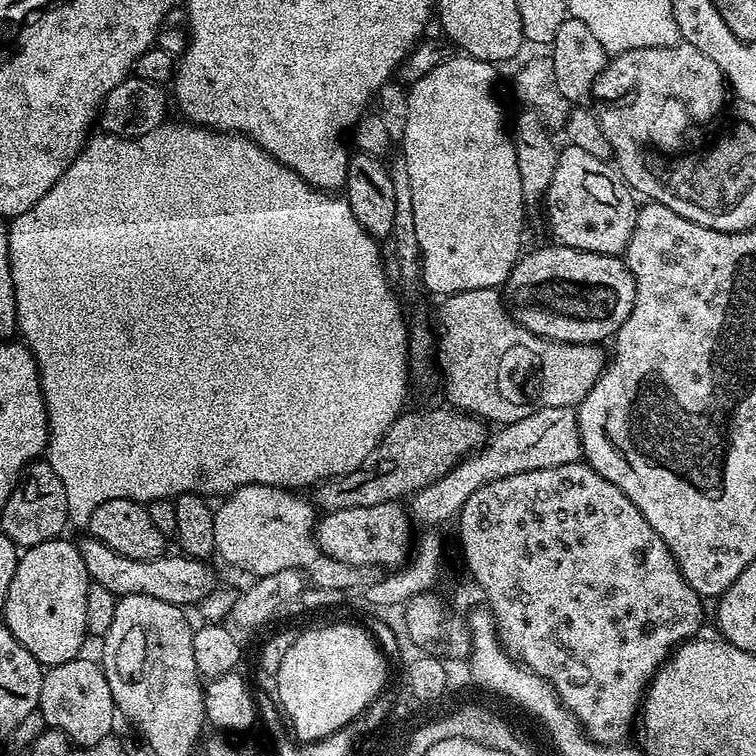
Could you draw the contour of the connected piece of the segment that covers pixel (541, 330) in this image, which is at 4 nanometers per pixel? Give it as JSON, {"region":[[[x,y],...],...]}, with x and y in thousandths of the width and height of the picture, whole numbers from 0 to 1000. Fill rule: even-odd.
{"region":[[[734,325],[735,328],[709,328],[705,333],[694,332],[692,337],[684,343],[677,361],[673,362],[672,370],[664,377],[664,392],[669,398],[669,406],[673,415],[681,421],[696,437],[701,437],[701,442],[716,444],[724,450],[737,450],[745,455],[787,455],[792,456],[794,450],[813,446],[815,438],[823,431],[823,426],[828,426],[828,421],[833,421],[833,410],[839,410],[839,399],[841,398],[841,374],[833,362],[829,348],[820,339],[803,339],[802,336],[786,336],[784,333],[771,333],[763,328],[747,328],[745,325]]]}

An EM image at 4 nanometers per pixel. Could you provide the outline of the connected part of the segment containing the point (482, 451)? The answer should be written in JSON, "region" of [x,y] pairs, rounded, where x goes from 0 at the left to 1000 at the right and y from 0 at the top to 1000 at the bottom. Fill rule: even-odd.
{"region":[[[733,537],[713,540],[706,548],[679,561],[668,561],[661,571],[624,602],[614,604],[595,627],[579,632],[569,643],[544,657],[542,683],[552,694],[587,693],[593,687],[607,684],[614,665],[638,643],[659,638],[659,632],[675,632],[701,622],[722,622],[733,616],[749,616],[769,607],[767,567],[762,563],[762,540]]]}

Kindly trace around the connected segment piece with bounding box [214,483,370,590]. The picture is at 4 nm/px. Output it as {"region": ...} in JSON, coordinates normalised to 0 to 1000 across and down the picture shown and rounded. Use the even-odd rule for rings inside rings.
{"region":[[[336,639],[312,646],[299,656],[283,675],[283,720],[288,735],[304,747],[328,758],[332,763],[343,765],[373,754],[396,754],[417,775],[426,779],[472,779],[485,774],[489,762],[481,751],[468,750],[466,746],[447,743],[439,737],[426,735],[418,720],[417,698],[421,680],[417,668],[407,660],[402,661],[396,652],[385,647]]]}

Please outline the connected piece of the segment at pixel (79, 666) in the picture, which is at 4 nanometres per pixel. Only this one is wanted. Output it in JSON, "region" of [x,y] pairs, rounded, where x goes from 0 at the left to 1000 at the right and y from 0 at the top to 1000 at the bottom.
{"region":[[[102,870],[93,876],[71,878],[60,888],[50,938],[62,962],[82,966],[95,978],[97,985],[106,992],[134,984],[135,980],[144,978],[149,972],[148,956],[156,952],[153,930],[146,918],[146,902],[140,902],[136,882],[126,872],[122,872],[123,874],[111,872]]]}

